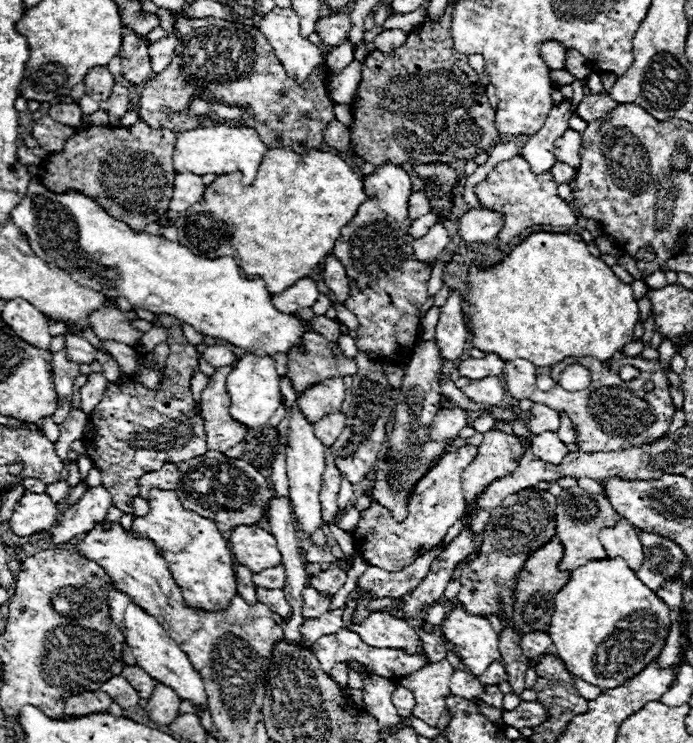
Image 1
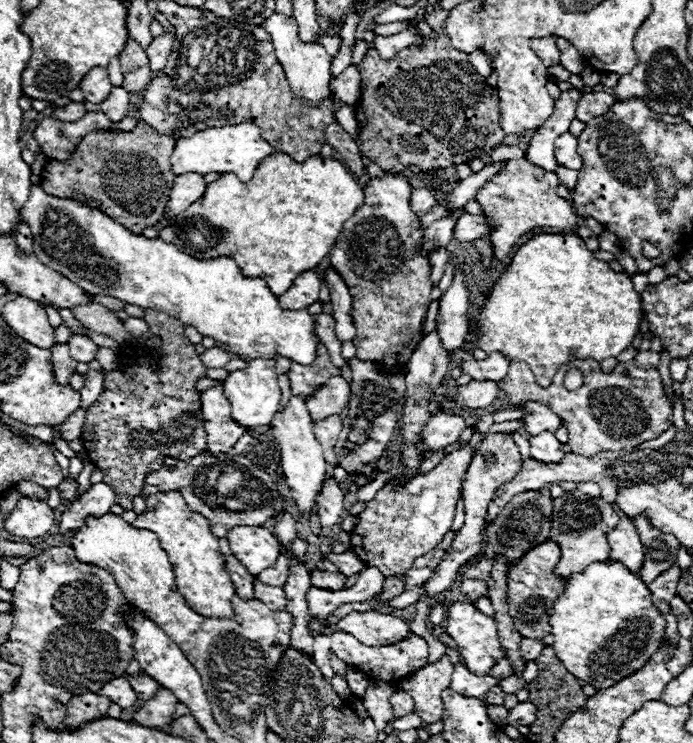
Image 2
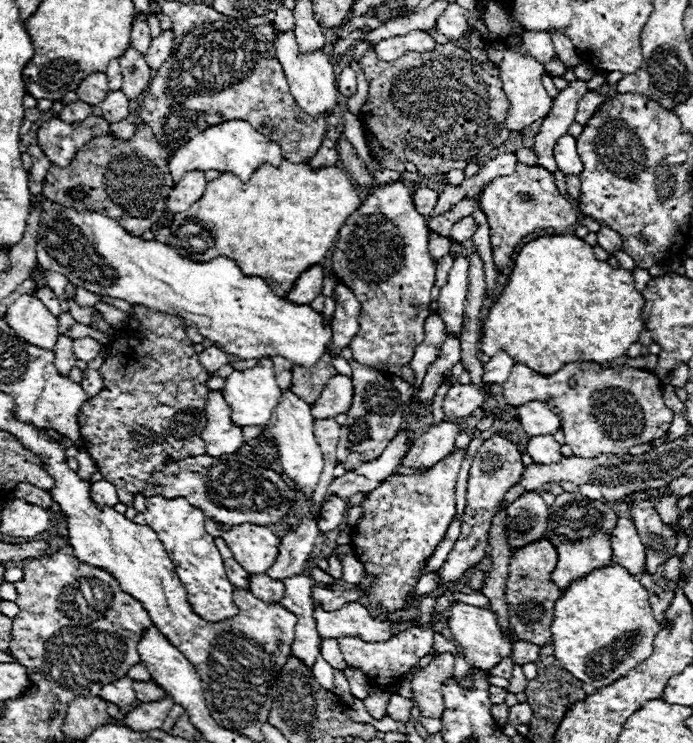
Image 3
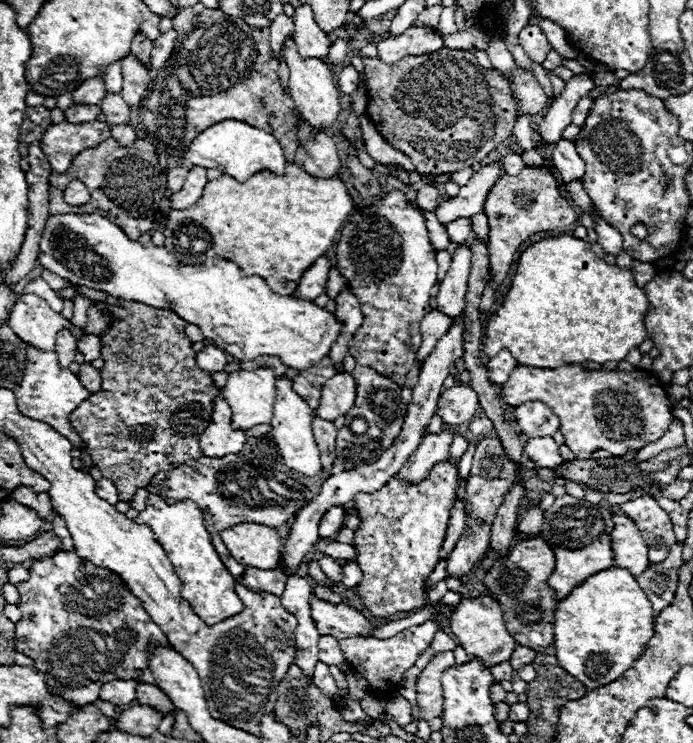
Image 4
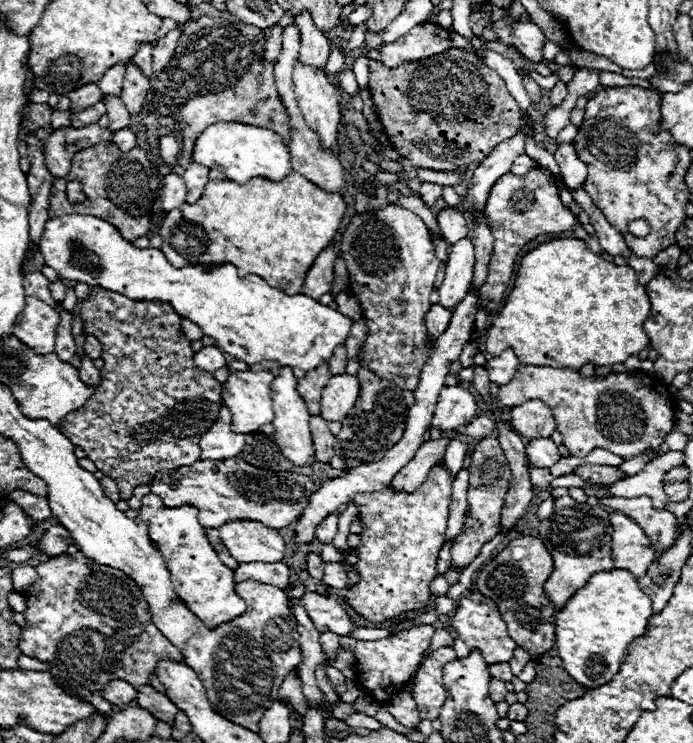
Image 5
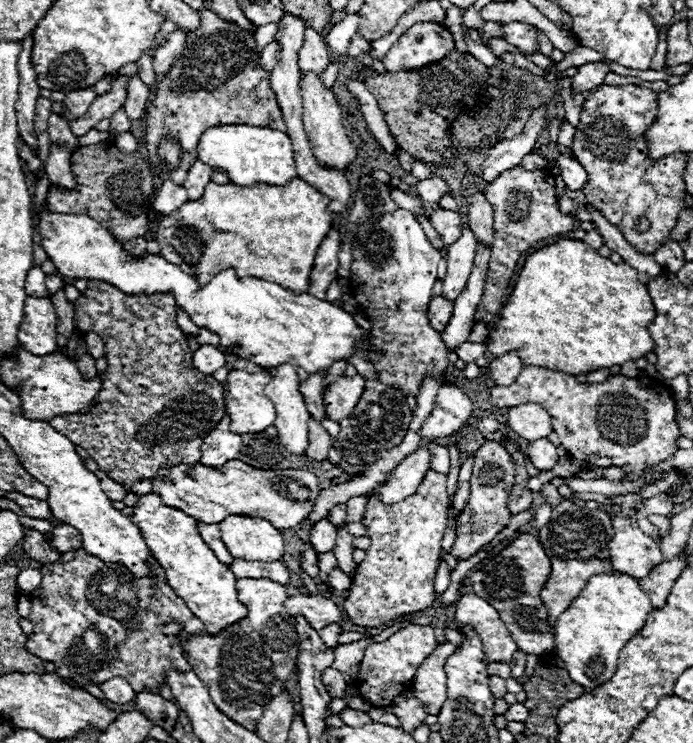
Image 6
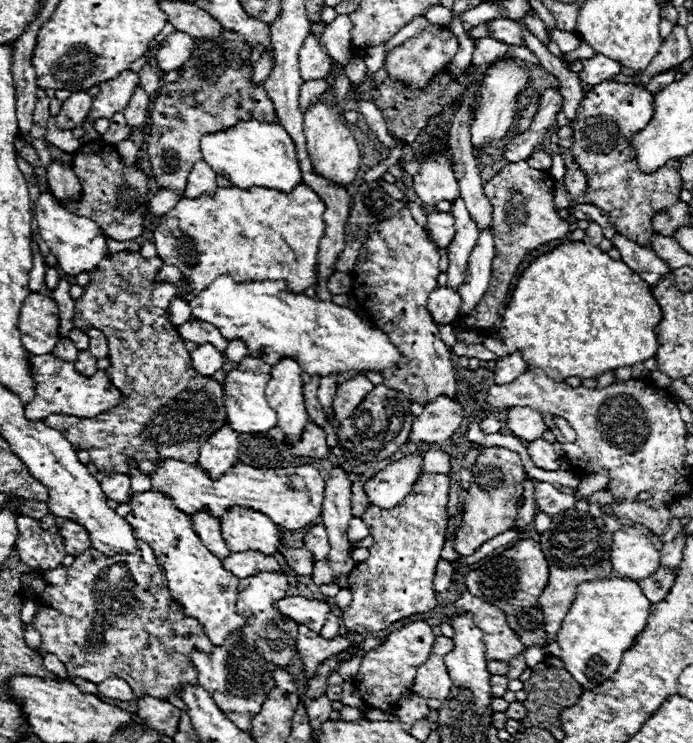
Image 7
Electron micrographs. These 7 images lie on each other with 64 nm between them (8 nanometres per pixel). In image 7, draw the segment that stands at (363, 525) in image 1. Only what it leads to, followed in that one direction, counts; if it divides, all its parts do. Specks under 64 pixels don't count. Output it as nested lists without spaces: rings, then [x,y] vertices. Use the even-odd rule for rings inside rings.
[[[422,474],[412,492],[394,510],[380,510],[376,506],[366,510],[362,520],[370,528],[374,544],[370,546],[370,556],[348,574],[352,602],[340,612],[342,626],[348,632],[382,632],[402,618],[430,612],[436,606],[432,566],[436,574],[446,534],[446,506],[448,476]]]

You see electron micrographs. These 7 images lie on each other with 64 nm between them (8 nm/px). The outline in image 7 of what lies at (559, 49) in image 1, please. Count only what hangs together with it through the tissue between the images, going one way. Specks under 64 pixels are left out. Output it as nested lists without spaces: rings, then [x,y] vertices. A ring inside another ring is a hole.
[[[506,18],[490,20],[490,22],[488,22],[488,30],[490,30],[490,36],[492,36],[494,40],[506,42],[506,44],[524,46],[522,30],[520,30],[520,26],[518,26],[516,22],[512,22],[512,20],[506,20]]]

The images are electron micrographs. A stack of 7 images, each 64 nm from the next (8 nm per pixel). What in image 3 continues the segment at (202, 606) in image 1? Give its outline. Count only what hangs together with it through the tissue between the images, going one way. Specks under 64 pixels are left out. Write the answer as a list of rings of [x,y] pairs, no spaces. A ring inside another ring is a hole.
[[[150,496],[146,498],[146,512],[138,514],[134,522],[150,526],[158,534],[160,542],[170,554],[170,560],[174,562],[178,578],[186,588],[186,598],[200,618],[206,618],[206,622],[218,622],[238,614],[238,608],[232,600],[234,586],[226,576],[224,562],[218,548],[214,546],[214,538],[204,530],[202,510],[190,506],[186,498],[166,500],[162,496]]]

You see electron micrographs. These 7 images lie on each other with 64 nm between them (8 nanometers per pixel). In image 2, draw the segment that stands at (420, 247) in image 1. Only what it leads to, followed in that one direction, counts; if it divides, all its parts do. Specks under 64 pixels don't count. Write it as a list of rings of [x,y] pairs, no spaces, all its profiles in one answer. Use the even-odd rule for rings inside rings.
[[[458,208],[454,214],[448,214],[448,216],[436,220],[436,222],[432,222],[430,228],[424,230],[424,242],[426,242],[424,244],[424,252],[426,254],[430,254],[430,250],[434,246],[446,246],[452,240],[450,232],[452,232],[452,228],[456,224],[456,218],[460,218],[462,214],[466,214],[466,210]]]

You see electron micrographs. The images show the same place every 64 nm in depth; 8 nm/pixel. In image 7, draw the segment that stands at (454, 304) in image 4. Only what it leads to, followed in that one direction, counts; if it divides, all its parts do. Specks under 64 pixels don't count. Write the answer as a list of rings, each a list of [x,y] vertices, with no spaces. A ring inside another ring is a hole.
[[[456,198],[452,202],[450,214],[454,216],[454,240],[448,246],[448,286],[456,288],[464,282],[464,272],[466,272],[466,262],[468,256],[478,240],[478,226],[470,218],[470,212],[466,210],[466,204],[462,198]]]

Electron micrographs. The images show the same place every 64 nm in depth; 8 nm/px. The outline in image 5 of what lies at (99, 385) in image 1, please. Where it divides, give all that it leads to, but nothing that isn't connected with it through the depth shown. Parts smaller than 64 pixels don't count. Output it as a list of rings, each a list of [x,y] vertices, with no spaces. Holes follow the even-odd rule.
[[[88,356],[82,360],[78,372],[80,372],[80,380],[82,380],[82,382],[86,382],[86,384],[96,384],[96,386],[98,386],[98,382],[100,382],[100,370],[94,366],[94,362],[92,362]]]

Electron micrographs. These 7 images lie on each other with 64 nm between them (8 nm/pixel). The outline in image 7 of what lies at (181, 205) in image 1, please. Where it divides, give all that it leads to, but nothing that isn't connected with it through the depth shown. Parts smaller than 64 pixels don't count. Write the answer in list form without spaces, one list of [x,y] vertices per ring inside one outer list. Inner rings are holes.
[[[198,160],[194,164],[194,168],[190,170],[186,196],[188,198],[198,198],[202,194],[214,194],[214,192],[216,192],[216,174],[212,172],[212,168],[206,162]]]

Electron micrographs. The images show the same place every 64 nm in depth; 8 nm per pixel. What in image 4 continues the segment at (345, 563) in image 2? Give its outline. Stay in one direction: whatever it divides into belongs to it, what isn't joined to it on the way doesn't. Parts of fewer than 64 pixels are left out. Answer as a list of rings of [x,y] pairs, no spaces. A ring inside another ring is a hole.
[[[350,562],[344,566],[344,586],[346,588],[354,588],[358,582],[362,580],[362,572],[358,568],[356,562]]]

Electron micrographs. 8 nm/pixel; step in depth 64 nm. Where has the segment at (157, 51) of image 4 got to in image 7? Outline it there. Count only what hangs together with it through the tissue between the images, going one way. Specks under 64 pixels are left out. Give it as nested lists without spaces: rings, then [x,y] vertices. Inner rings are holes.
[[[174,32],[166,38],[166,42],[160,44],[156,52],[158,66],[168,72],[174,68],[180,68],[184,62],[192,58],[192,52],[196,48],[196,40],[184,32]]]

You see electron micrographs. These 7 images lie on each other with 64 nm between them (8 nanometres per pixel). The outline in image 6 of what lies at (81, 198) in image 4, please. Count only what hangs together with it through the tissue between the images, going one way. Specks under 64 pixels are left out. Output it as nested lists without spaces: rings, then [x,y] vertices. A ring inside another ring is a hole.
[[[92,128],[88,134],[80,136],[80,146],[88,146],[88,144],[98,144],[98,142],[104,142],[108,140],[108,132],[98,132],[96,128]],[[58,144],[50,146],[50,156],[44,162],[44,170],[52,186],[62,186],[64,190],[76,188],[76,178],[70,168],[70,156],[72,156],[72,150],[58,146]]]

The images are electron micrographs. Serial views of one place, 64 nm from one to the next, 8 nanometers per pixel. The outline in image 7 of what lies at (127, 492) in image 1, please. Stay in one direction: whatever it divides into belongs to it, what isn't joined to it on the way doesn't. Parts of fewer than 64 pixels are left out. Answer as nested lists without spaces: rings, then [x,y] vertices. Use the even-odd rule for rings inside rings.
[[[114,252],[102,260],[98,270],[90,272],[90,284],[76,300],[74,326],[84,332],[98,328],[108,338],[112,366],[106,372],[114,378],[114,386],[126,394],[122,406],[96,418],[52,414],[44,420],[46,426],[66,434],[66,440],[74,442],[76,450],[88,448],[92,464],[106,476],[128,474],[130,458],[136,458],[144,474],[152,474],[152,460],[156,458],[196,464],[202,442],[226,424],[222,384],[202,378],[190,366],[184,340],[166,314],[176,286],[172,282],[150,282],[160,268],[160,258],[146,260],[138,252]]]

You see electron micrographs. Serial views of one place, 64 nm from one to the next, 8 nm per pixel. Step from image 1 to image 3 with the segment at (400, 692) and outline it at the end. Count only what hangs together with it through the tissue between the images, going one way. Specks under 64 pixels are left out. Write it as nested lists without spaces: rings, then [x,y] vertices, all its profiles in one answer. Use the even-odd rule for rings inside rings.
[[[392,694],[388,700],[388,716],[394,718],[396,722],[408,722],[410,720],[410,710],[412,710],[412,702],[400,694]]]

